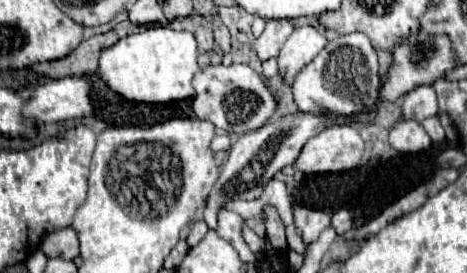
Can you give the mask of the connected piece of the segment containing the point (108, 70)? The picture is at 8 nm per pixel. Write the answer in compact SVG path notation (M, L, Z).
M152 26L118 40L100 56L100 74L110 90L126 100L166 104L194 96L192 78L200 72L198 44L190 32L176 32L168 26Z

